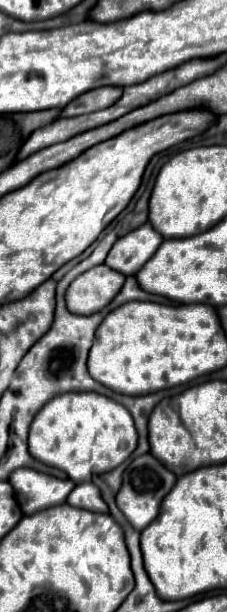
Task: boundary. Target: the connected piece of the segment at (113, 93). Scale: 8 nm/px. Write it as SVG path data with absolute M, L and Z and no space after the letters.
M98 87L98 89L86 91L68 103L64 107L64 113L60 113L60 117L76 117L76 115L84 115L90 111L106 109L108 105L112 105L120 99L122 91L124 91L122 87Z

